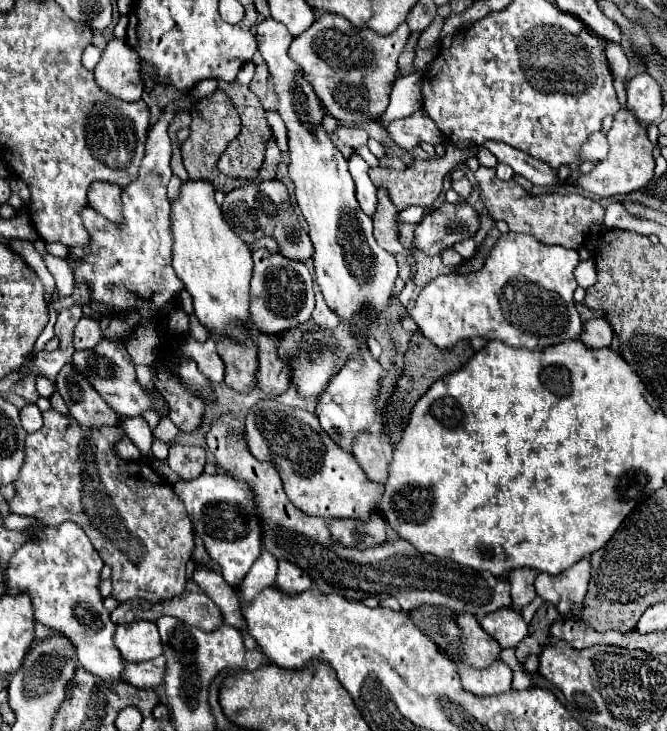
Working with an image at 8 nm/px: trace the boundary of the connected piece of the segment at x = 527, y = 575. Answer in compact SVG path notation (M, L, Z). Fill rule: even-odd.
M518 568L518 570L512 570L508 574L508 578L510 578L510 586L512 586L512 604L516 608L522 608L522 606L530 604L532 598L536 596L536 590L534 590L536 570Z

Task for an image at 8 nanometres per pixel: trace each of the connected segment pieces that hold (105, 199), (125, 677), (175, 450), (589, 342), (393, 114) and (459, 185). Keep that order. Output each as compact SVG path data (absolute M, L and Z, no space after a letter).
M94 182L88 190L90 206L102 212L112 222L122 222L122 202L120 202L120 186L108 182Z
M158 656L150 662L138 662L138 664L126 664L122 672L122 682L128 682L136 688L158 688L164 678L166 658Z
M172 444L170 454L168 454L168 466L182 480L194 480L204 472L206 450L198 448L198 446Z
M604 318L586 322L584 328L582 328L582 334L580 334L580 340L588 348L606 348L606 346L610 346L610 342L612 342L610 324Z
M410 74L410 76L400 76L398 78L398 88L392 90L390 94L390 106L378 120L380 126L388 126L392 120L406 118L414 114L416 110L422 108L422 92L420 92L420 76Z
M464 176L462 180L452 182L452 190L456 190L456 194L458 194L462 200L466 200L466 198L472 194L472 182Z

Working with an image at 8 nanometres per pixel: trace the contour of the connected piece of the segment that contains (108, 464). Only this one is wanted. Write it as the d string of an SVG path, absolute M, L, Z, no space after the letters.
M56 410L44 412L44 426L42 426L42 430L26 436L26 456L24 456L24 464L20 468L18 482L14 482L16 494L8 502L8 506L10 506L10 510L14 514L30 516L30 518L34 518L34 520L38 520L38 522L42 522L46 526L58 526L64 520L76 522L88 534L90 542L100 552L100 558L104 560L104 564L108 564L112 568L112 596L116 596L120 602L126 602L130 598L144 598L148 602L160 602L160 600L172 598L174 594L182 594L182 590L186 586L186 564L188 564L188 560L192 556L192 550L194 550L194 530L192 530L192 522L190 522L190 518L188 518L182 502L178 502L178 498L174 498L174 492L170 490L170 484L164 482L148 464L142 464L142 462L124 462L124 460L120 460L114 454L112 446L114 446L114 442L118 438L124 438L122 426L118 426L118 430L90 430L88 432L88 430L82 430L82 426L78 426L78 422L74 422L72 416L64 416L64 414L56 412Z

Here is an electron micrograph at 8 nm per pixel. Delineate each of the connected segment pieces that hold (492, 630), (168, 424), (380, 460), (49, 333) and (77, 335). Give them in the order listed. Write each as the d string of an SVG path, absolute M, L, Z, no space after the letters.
M500 608L484 616L480 624L502 648L518 646L518 642L526 636L526 630L528 630L520 612L514 612L512 608Z
M162 416L160 422L158 422L158 426L156 426L152 432L154 432L154 438L158 438L158 440L170 444L170 442L176 438L178 428L172 424L172 420L170 420L168 416Z
M360 432L352 442L352 454L364 468L368 480L384 484L388 474L388 458L384 456L380 438L372 432Z
M50 306L48 308L50 310L50 320L48 320L48 324L46 324L46 328L44 328L44 332L38 336L38 340L36 340L36 346L34 346L34 350L28 354L28 358L30 360L34 360L36 358L36 354L40 352L40 350L44 350L44 344L50 340L50 338L54 338L54 324L56 324L56 310Z
M82 316L74 328L74 348L76 350L88 350L90 346L96 346L98 340L102 340L98 320L90 318L90 316Z

